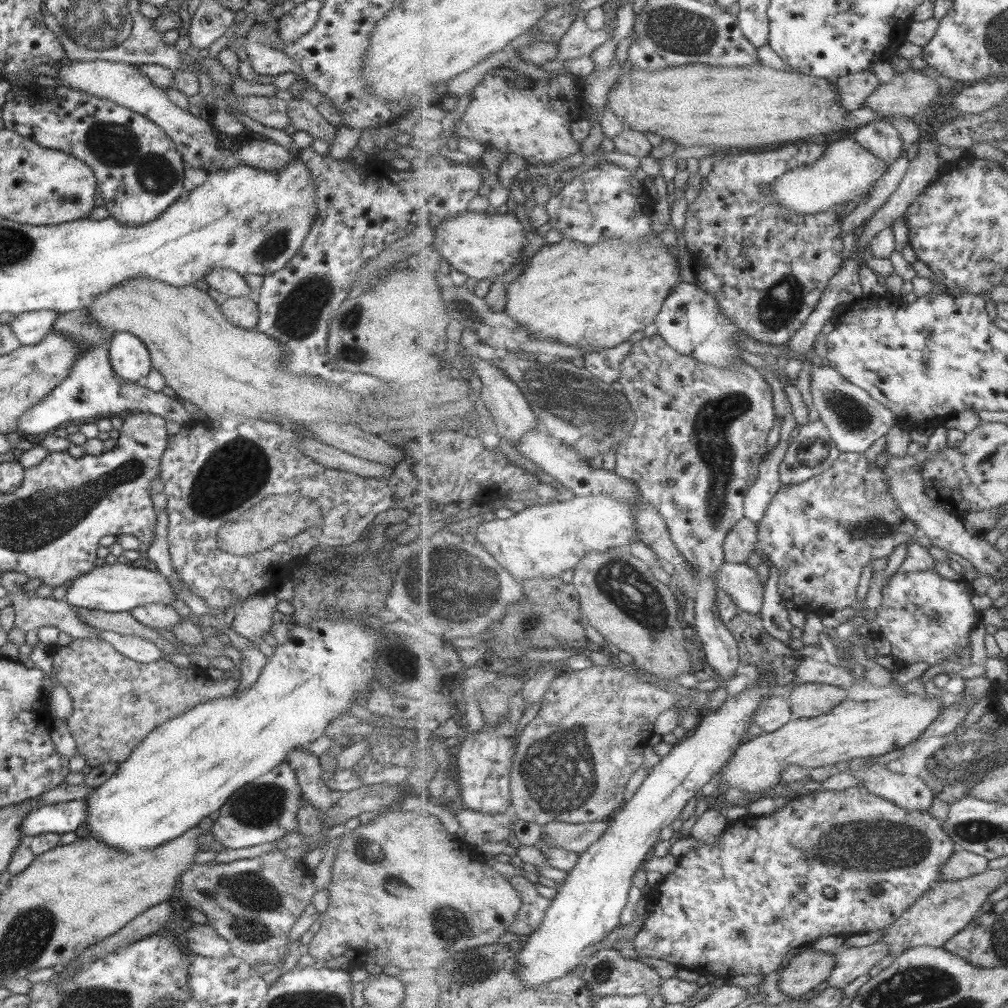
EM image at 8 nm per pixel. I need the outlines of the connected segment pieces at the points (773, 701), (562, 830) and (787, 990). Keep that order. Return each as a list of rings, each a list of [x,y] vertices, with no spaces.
[[[771,695],[762,700],[760,710],[757,711],[754,718],[754,722],[763,732],[770,733],[793,721],[795,714],[791,710],[790,701],[787,697]]]
[[[596,821],[591,823],[551,822],[542,825],[541,837],[547,839],[549,845],[575,852],[585,853],[595,842],[601,840],[611,822]]]
[[[807,948],[786,961],[779,972],[778,985],[791,1000],[799,1000],[803,994],[813,992],[821,982],[827,981],[836,964],[833,953]]]

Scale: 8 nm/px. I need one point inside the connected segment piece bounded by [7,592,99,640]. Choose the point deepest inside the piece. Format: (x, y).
(30, 613)

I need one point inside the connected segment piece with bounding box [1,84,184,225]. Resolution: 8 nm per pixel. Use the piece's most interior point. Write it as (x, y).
(139, 172)

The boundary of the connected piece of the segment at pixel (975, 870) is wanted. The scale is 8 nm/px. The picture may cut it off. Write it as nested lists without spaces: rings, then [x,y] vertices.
[[[959,849],[942,866],[940,880],[961,880],[971,878],[990,869],[990,858],[964,849]]]

